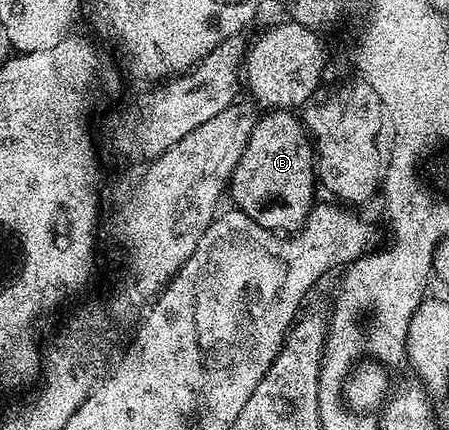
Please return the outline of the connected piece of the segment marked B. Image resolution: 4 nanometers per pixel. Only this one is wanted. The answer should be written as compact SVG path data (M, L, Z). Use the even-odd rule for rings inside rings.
M271 111L267 116L258 118L253 133L250 134L242 154L239 168L235 171L235 183L243 190L247 213L262 228L269 228L276 233L293 233L311 213L315 199L315 163L317 159L306 130L289 111Z

